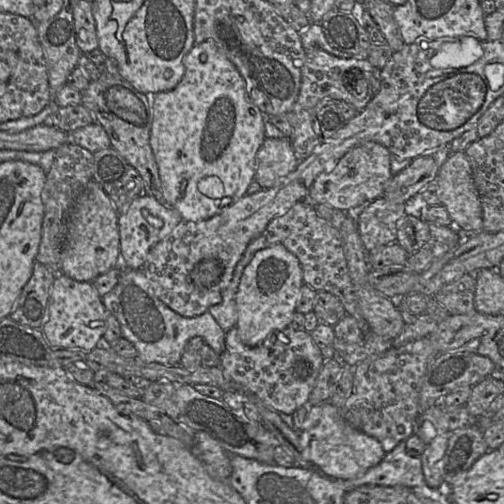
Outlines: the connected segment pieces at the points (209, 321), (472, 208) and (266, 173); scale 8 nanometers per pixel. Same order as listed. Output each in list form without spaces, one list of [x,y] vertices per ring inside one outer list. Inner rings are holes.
[[[123,267],[117,285],[102,297],[102,301],[105,308],[119,321],[122,337],[135,346],[137,358],[145,363],[179,365],[187,342],[196,336],[203,338],[218,355],[225,350],[226,332],[209,311],[195,317],[183,317],[174,312],[156,297],[141,269]]]
[[[465,152],[449,156],[438,172],[436,185],[441,204],[460,231],[478,233],[483,230],[482,205]]]
[[[266,137],[257,154],[254,180],[263,189],[274,187],[293,172],[299,162],[288,138]]]

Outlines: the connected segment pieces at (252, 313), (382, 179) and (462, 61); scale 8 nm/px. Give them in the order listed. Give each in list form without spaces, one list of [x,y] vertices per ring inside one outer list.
[[[269,245],[255,253],[243,271],[236,292],[236,328],[245,345],[257,346],[274,332],[289,327],[303,284],[300,261],[284,245]]]
[[[376,142],[365,143],[347,152],[331,172],[319,174],[310,188],[308,198],[314,205],[325,204],[346,211],[347,215],[357,222],[359,209],[384,196],[391,178],[390,151]]]
[[[474,37],[441,38],[441,41],[439,50],[430,61],[436,69],[464,68],[483,56],[483,48]]]

